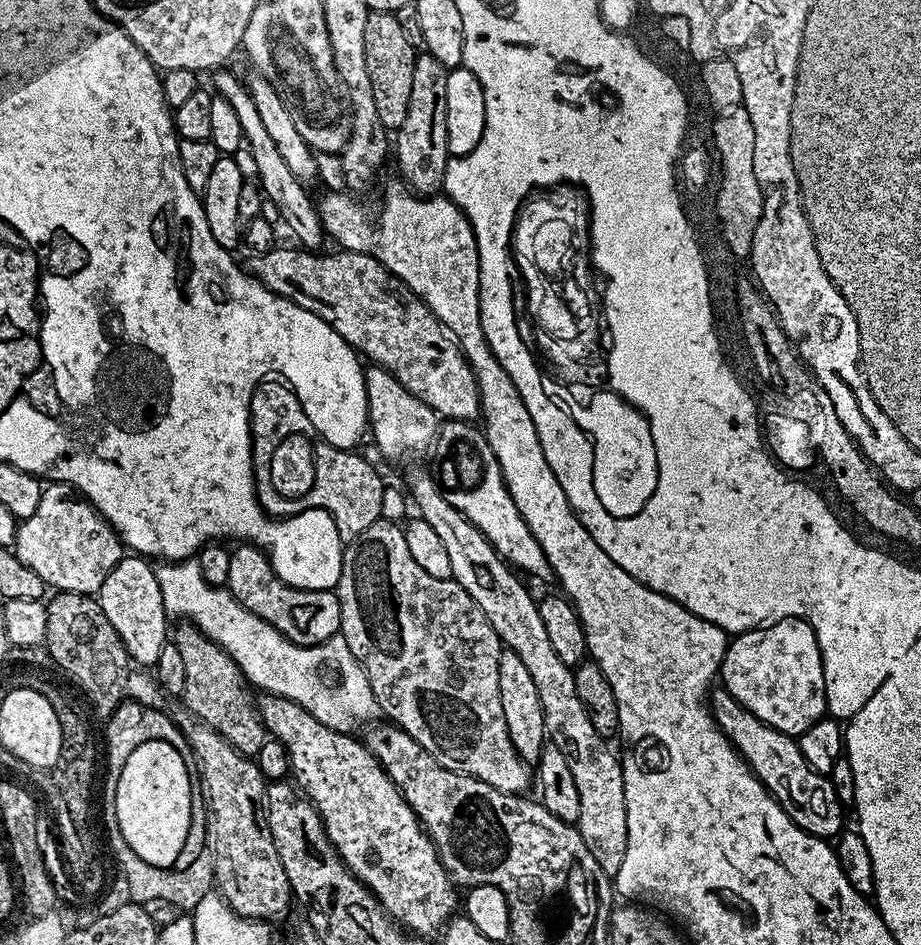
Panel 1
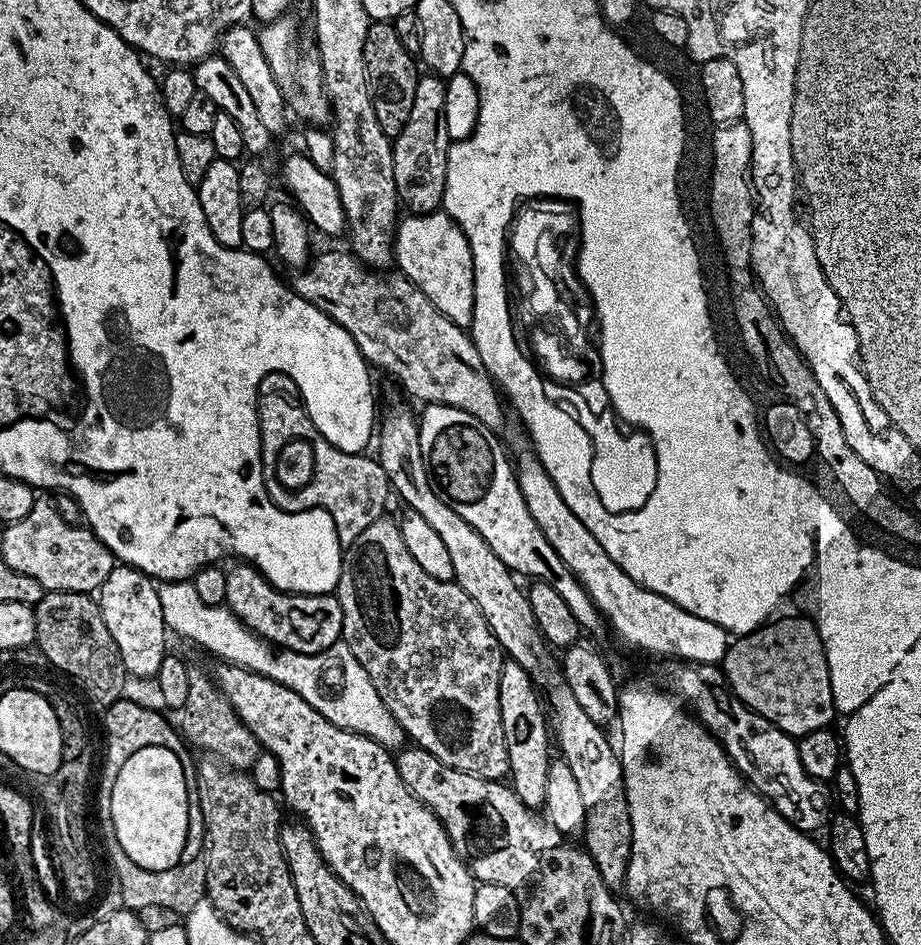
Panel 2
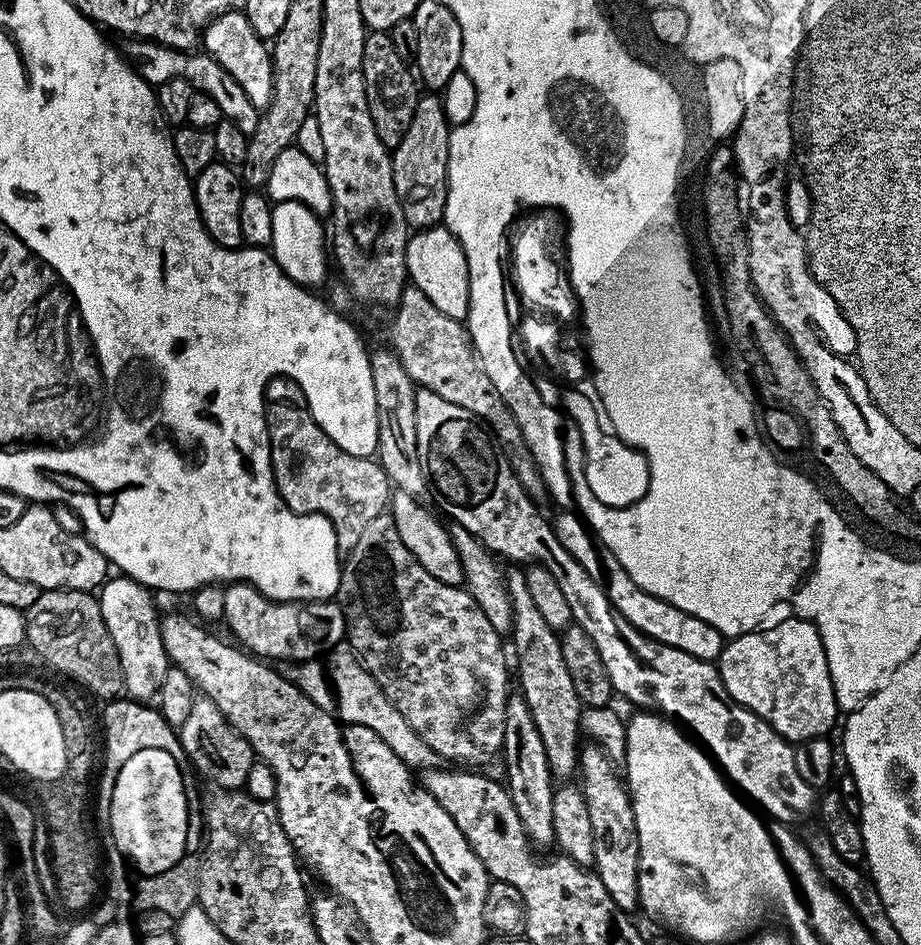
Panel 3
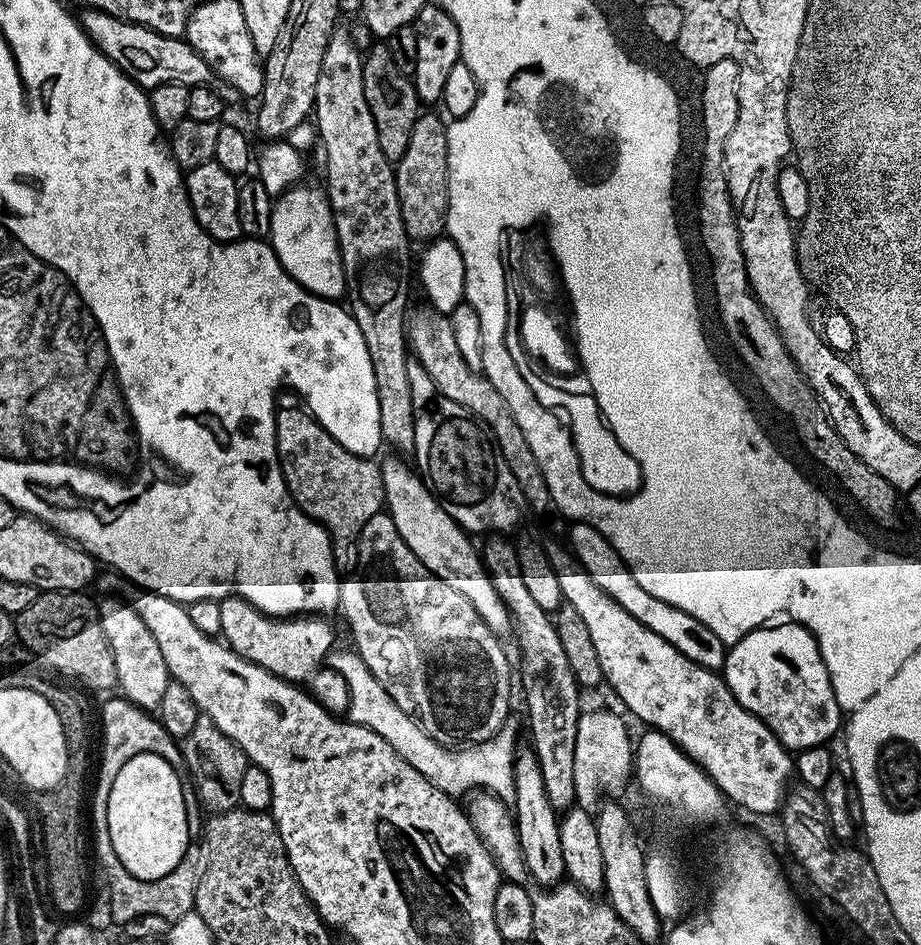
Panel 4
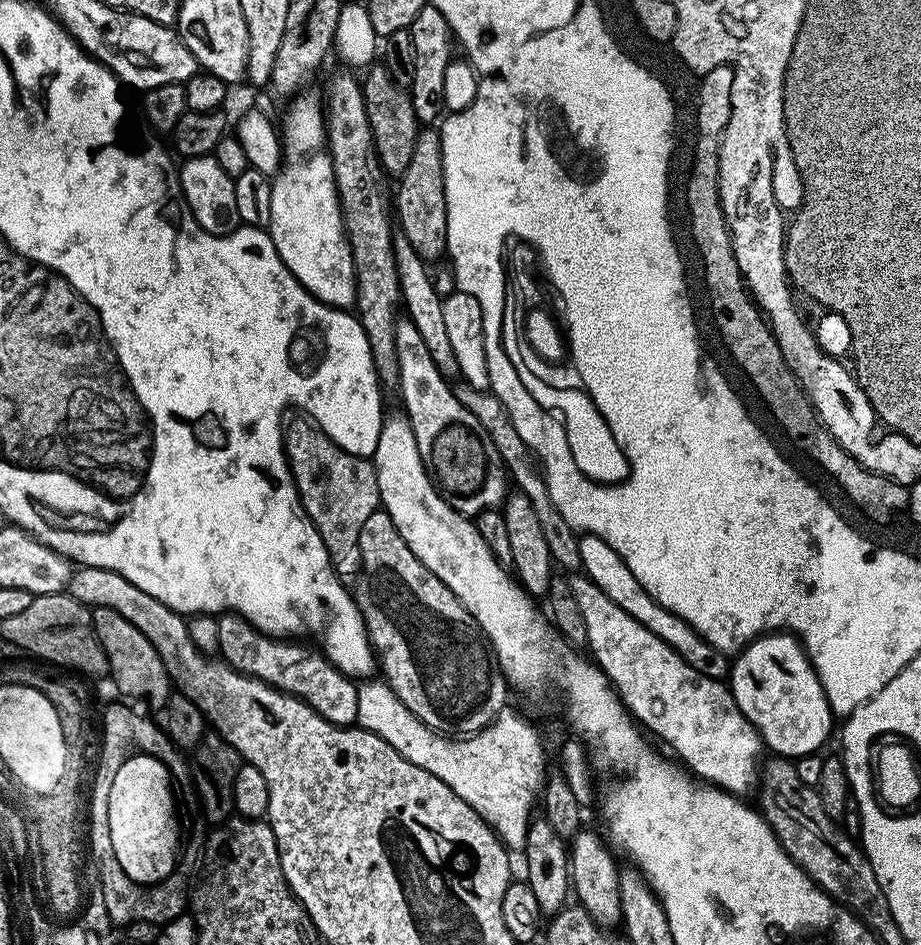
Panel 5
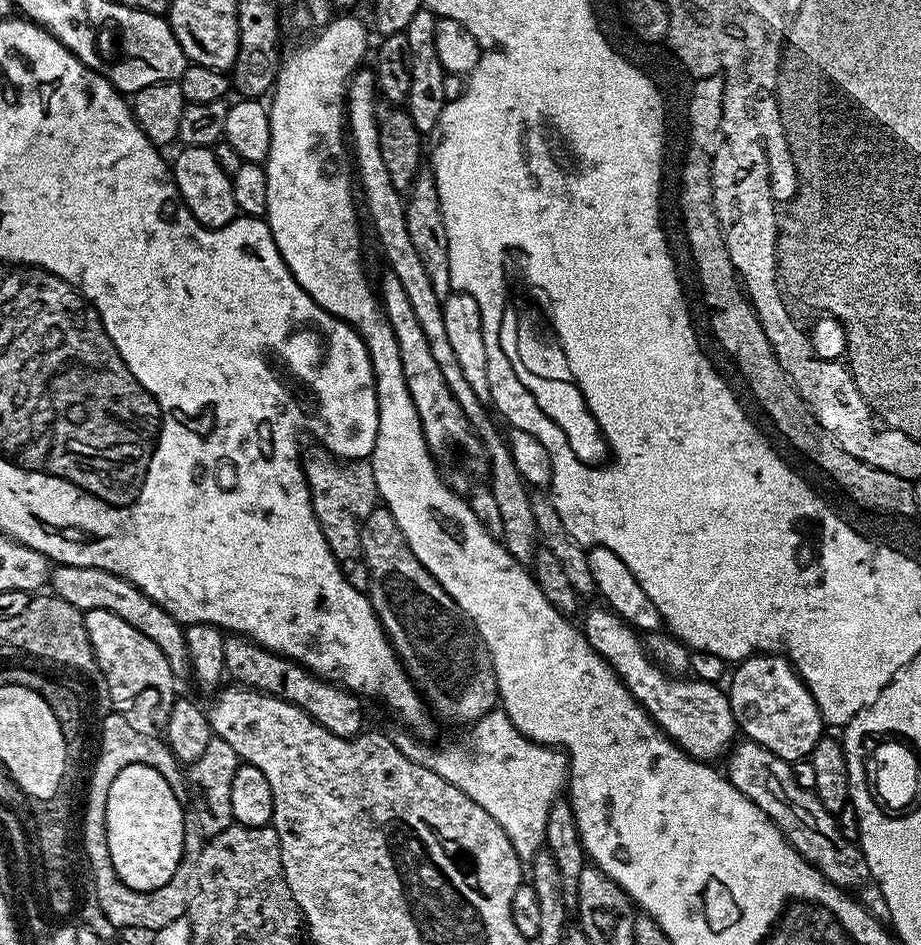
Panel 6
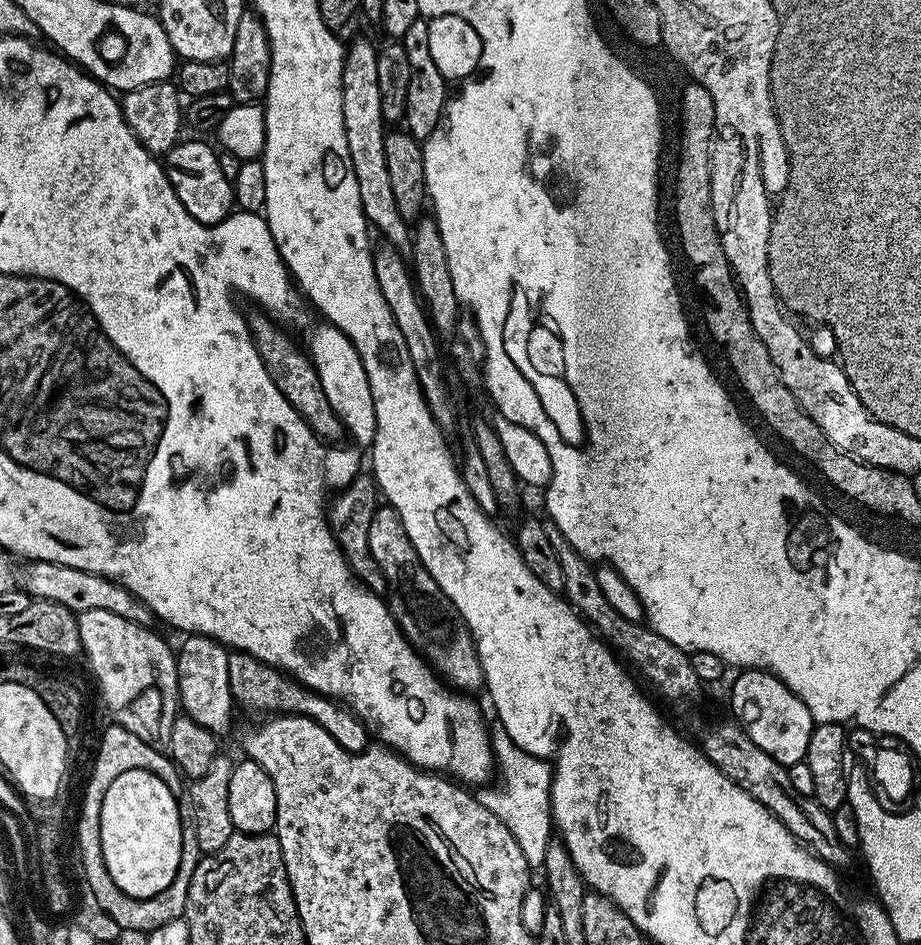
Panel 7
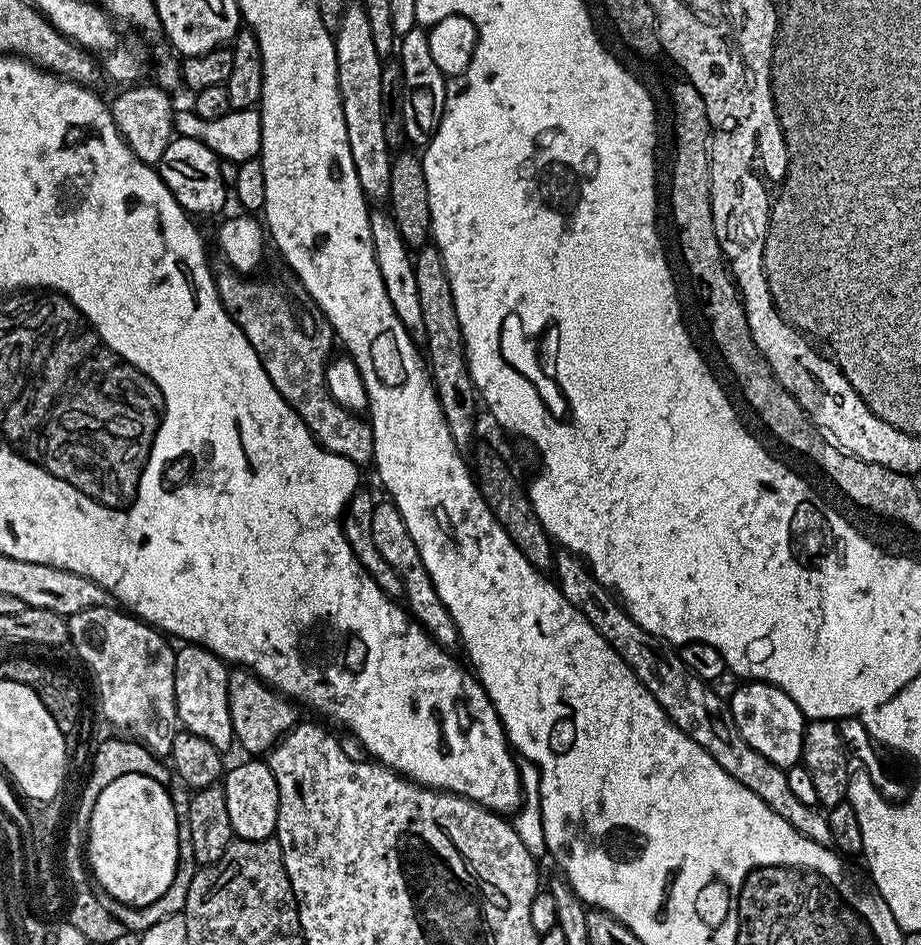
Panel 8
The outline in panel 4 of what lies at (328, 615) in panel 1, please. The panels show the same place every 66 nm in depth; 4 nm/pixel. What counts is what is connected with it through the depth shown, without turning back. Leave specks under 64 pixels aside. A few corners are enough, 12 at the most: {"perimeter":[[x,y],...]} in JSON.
{"perimeter":[[235,594],[220,636],[246,662],[347,713],[320,614],[268,616]]}

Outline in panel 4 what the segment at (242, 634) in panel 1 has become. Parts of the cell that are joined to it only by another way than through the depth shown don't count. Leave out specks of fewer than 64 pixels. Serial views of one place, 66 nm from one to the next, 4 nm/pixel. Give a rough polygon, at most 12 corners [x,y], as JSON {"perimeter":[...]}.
{"perimeter":[[359,652],[346,678],[351,723],[374,730],[447,796],[515,801],[521,721],[480,744],[440,744],[382,690]]}

